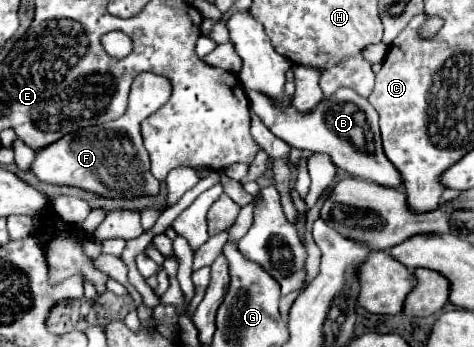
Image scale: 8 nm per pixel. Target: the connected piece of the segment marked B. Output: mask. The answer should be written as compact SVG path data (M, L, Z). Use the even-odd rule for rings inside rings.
M340 87L332 97L322 101L310 115L298 113L294 107L280 111L274 103L256 91L248 91L248 101L252 113L260 117L260 121L290 147L306 149L312 153L328 153L336 167L350 173L352 177L384 185L384 187L402 187L402 177L384 155L380 129L378 129L378 113L374 107L360 95L356 95L348 87Z

